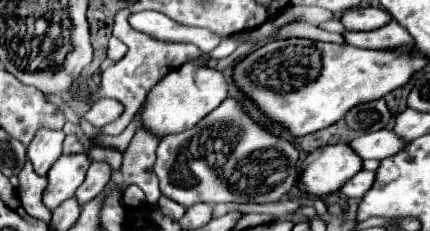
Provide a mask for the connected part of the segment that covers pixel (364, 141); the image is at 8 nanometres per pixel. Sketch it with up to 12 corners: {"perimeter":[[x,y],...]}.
{"perimeter":[[393,130],[363,134],[351,148],[363,158],[389,158],[407,146]]}

